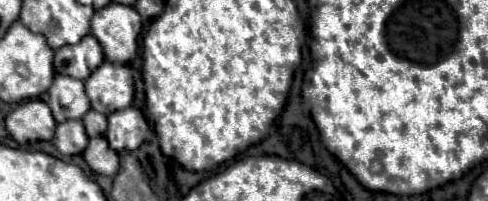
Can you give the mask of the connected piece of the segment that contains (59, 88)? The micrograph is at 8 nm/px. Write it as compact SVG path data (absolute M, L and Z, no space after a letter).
M57 74L53 86L49 88L49 106L57 122L81 118L91 108L83 82L63 74Z

